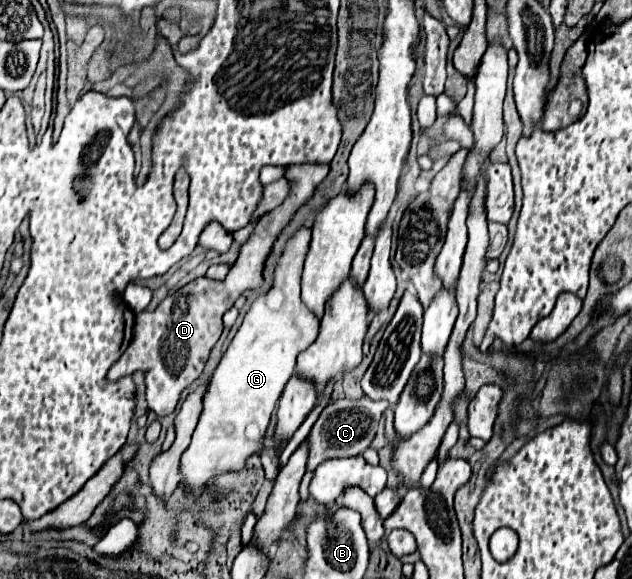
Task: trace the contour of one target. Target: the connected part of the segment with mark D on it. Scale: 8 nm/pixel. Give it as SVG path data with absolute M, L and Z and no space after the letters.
M298 164L290 166L290 174L294 178L292 194L272 212L264 214L260 218L260 224L256 226L250 240L240 248L238 260L234 262L232 270L224 280L212 280L212 278L196 278L164 298L154 312L140 312L134 326L134 340L126 348L126 352L114 362L112 370L108 370L108 380L120 380L122 376L132 374L134 370L144 372L146 382L146 402L148 408L154 410L158 416L168 416L176 410L176 404L182 396L182 392L202 374L208 354L212 346L218 342L222 334L222 316L224 312L234 306L236 298L246 292L260 288L264 282L264 266L270 256L270 250L280 236L280 232L288 226L292 216L298 212L300 206L304 206L316 186L326 178L330 166L328 164Z

